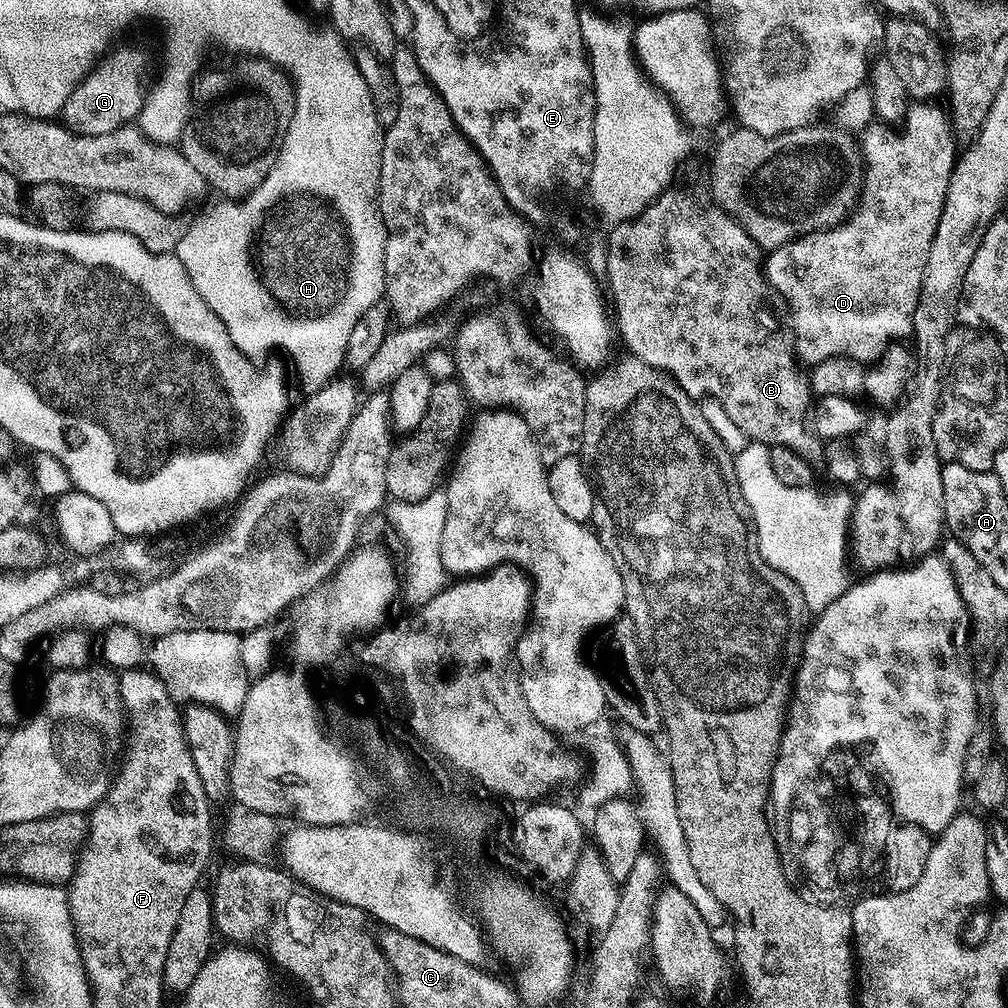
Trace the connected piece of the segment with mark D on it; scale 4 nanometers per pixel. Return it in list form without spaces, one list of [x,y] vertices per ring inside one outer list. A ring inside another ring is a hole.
[[[916,102],[909,107],[908,129],[904,136],[883,122],[873,122],[863,130],[864,195],[848,220],[827,232],[798,236],[767,253],[768,281],[792,311],[790,327],[794,333],[796,355],[805,365],[815,366],[831,356],[875,362],[889,344],[912,335],[914,310],[922,290],[923,267],[930,256],[930,246],[938,229],[947,187],[958,157],[949,117],[945,111],[943,114],[940,109],[932,107],[936,106],[926,102]]]

